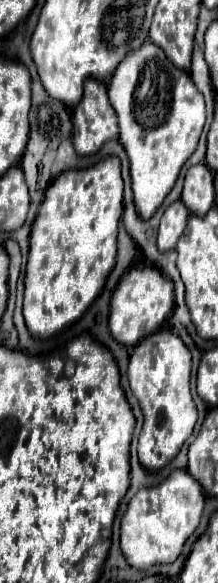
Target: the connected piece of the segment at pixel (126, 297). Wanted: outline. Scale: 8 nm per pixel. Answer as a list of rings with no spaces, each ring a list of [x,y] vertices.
[[[148,265],[130,267],[116,283],[110,297],[110,333],[112,337],[126,345],[134,347],[142,337],[158,331],[170,311],[174,309],[174,283],[160,269]]]

